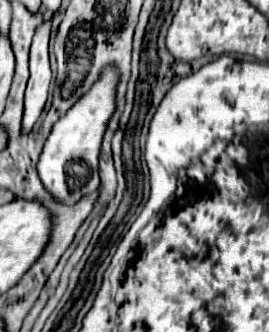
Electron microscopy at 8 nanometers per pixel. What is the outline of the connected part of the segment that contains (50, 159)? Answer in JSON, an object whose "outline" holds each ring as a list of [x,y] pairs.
{"outline":[[[113,66],[105,68],[99,82],[95,82],[93,88],[87,94],[83,94],[83,98],[79,102],[75,102],[61,120],[55,122],[55,126],[43,146],[43,152],[41,152],[41,158],[37,164],[37,172],[39,172],[39,178],[41,178],[43,186],[47,188],[47,192],[59,204],[73,206],[83,196],[89,196],[91,192],[95,192],[99,188],[97,156],[99,156],[101,138],[105,134],[107,122],[109,122],[111,114],[115,112],[117,80],[119,80],[117,70]]]}

